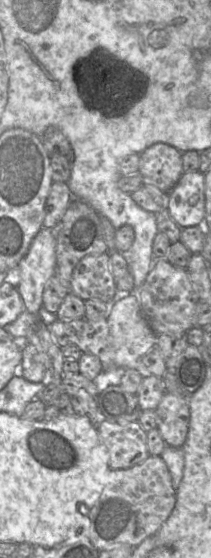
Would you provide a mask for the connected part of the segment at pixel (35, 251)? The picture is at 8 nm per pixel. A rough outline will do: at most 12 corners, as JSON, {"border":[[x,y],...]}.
{"border":[[42,228],[18,265],[16,288],[37,315],[56,273],[56,240]]}

